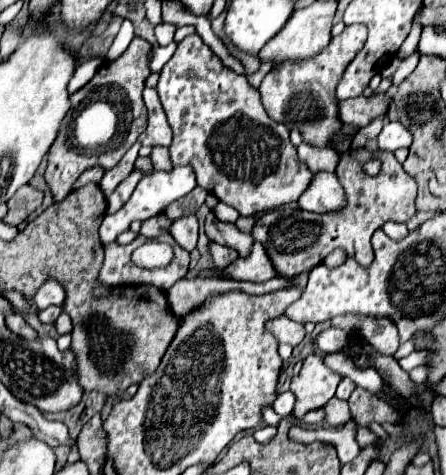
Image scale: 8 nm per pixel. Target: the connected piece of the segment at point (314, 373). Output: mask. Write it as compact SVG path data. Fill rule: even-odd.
M309 354L299 376L291 380L291 392L297 398L293 414L301 418L305 412L325 406L333 398L339 380L341 376L329 370L319 354Z

